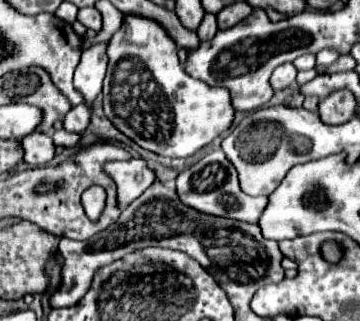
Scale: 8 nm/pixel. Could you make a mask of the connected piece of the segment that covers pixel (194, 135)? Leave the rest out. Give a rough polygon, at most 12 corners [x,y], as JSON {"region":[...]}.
{"region":[[145,17],[107,45],[107,119],[191,157],[233,123],[225,87],[185,73]]}

